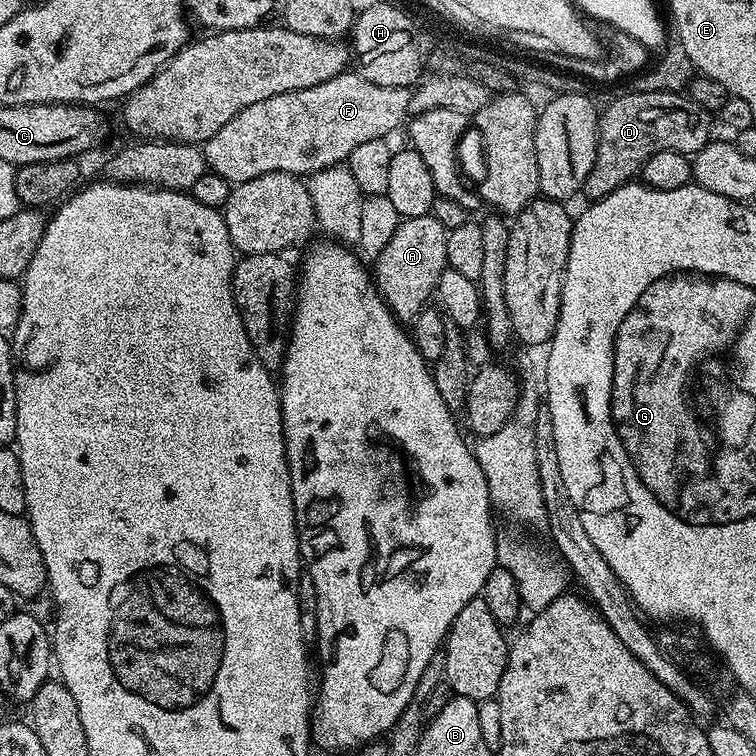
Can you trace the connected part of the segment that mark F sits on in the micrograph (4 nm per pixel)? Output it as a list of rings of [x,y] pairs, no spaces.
[[[345,70],[318,86],[274,94],[274,98],[262,98],[262,102],[254,102],[254,106],[246,106],[234,114],[234,118],[230,118],[230,122],[226,122],[218,134],[203,141],[205,165],[233,186],[267,172],[289,172],[292,176],[307,178],[318,170],[343,165],[351,152],[363,143],[383,141],[390,137],[388,135],[400,123],[400,127],[405,123],[412,93],[412,88],[374,86],[374,82],[366,82],[359,72]]]

